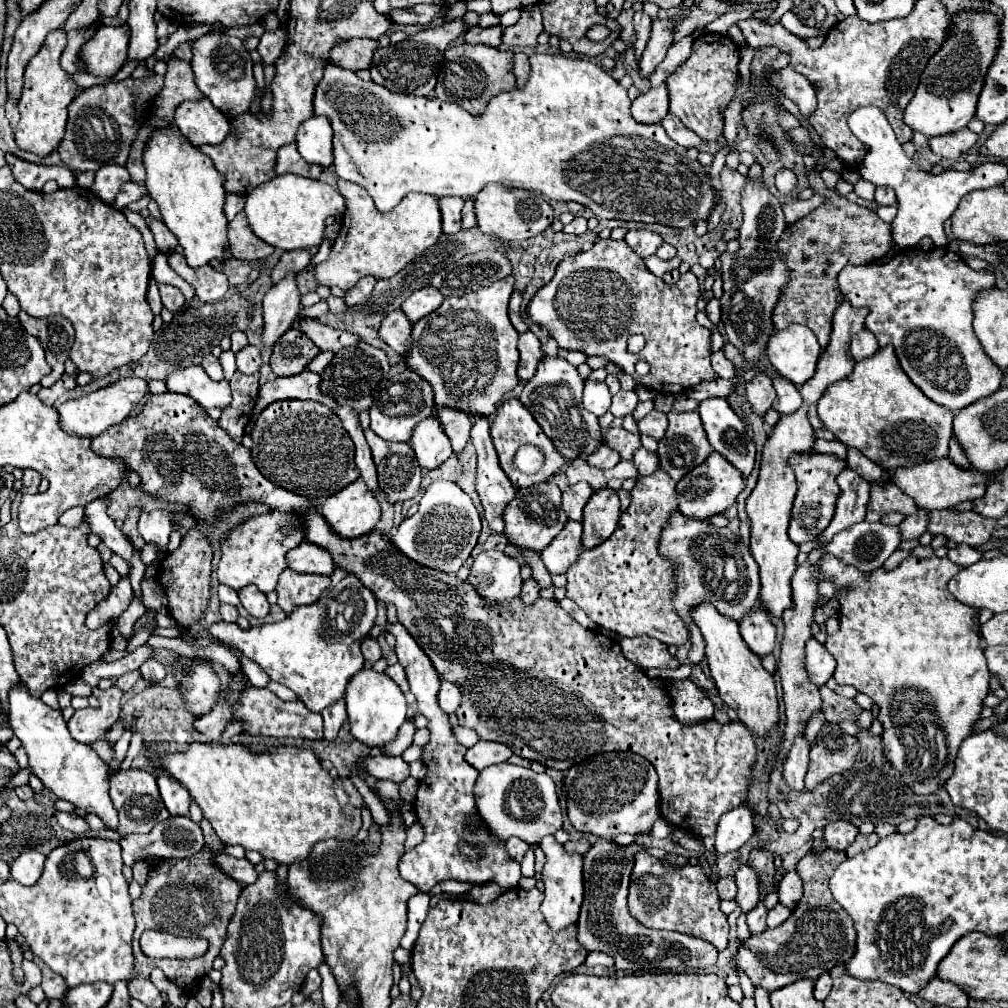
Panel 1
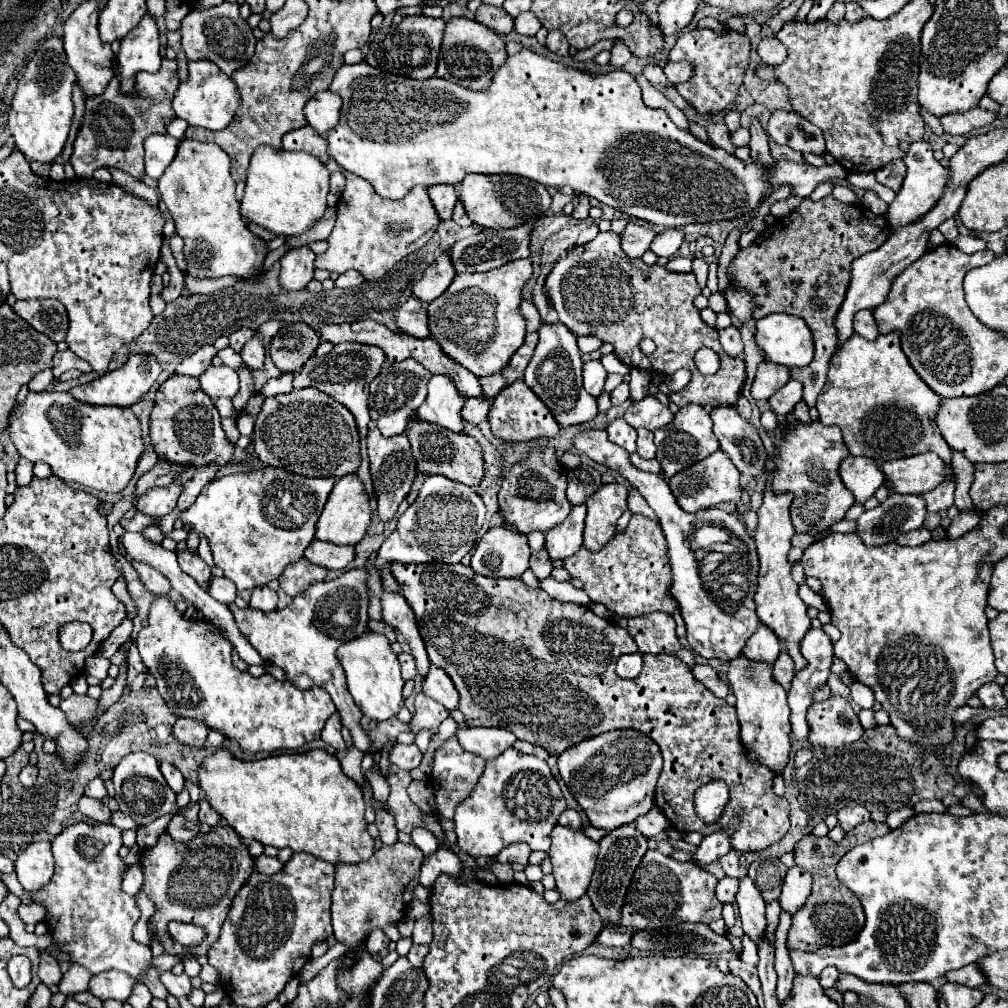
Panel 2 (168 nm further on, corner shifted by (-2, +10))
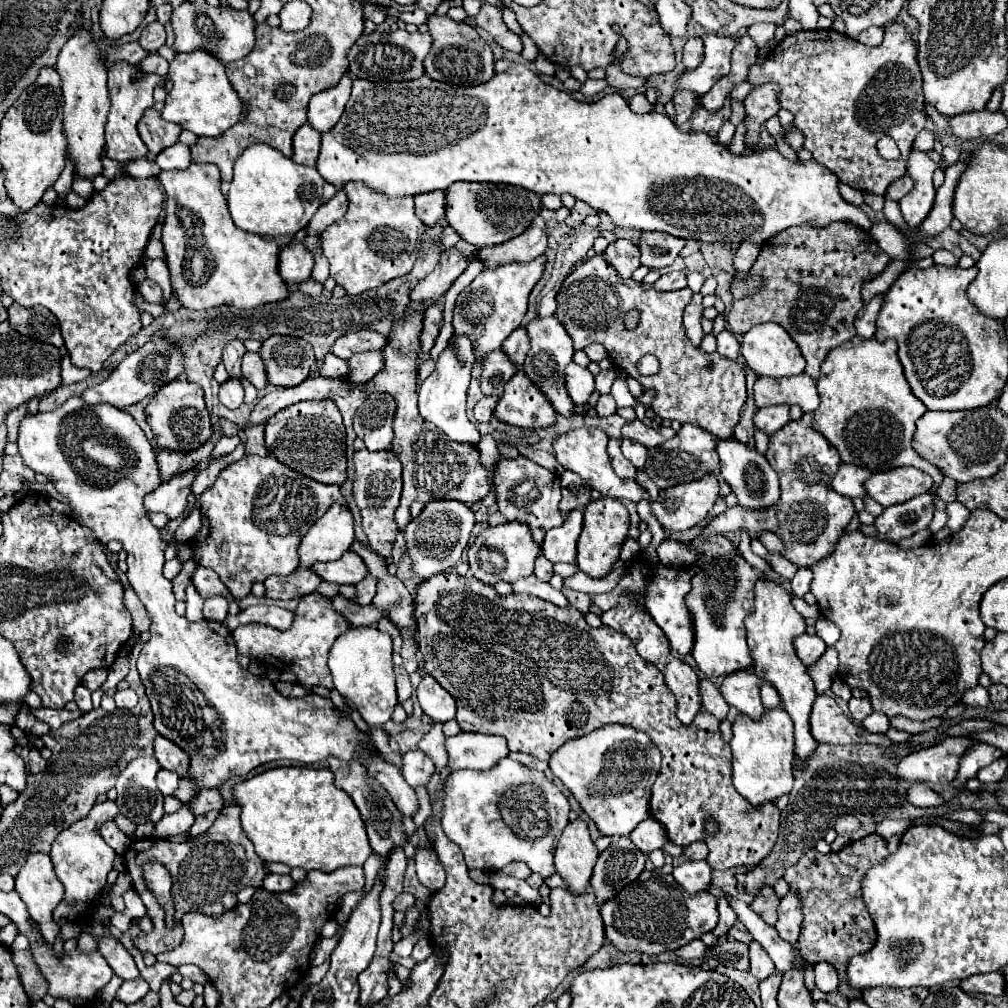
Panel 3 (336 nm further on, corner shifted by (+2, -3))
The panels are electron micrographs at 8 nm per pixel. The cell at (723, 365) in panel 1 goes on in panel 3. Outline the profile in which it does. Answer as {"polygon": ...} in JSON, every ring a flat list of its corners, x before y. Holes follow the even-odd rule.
{"polygon":[[721,331,717,335,717,353,729,359,737,359,739,355,739,341,731,331]]}

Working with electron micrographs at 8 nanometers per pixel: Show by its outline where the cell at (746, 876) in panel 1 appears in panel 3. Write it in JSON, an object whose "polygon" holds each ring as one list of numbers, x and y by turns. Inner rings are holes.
{"polygon":[[757,941,751,943,749,959,751,959,749,971,751,971,751,975,755,975,759,981,765,981,769,975,775,973,775,965,773,965,771,957,767,955,767,951,765,951]]}

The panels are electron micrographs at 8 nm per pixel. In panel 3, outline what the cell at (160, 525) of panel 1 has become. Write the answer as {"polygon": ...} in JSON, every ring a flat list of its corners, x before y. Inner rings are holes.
{"polygon":[[201,461,195,469,179,473,177,477,171,477,169,481,163,481,153,493,145,497,147,511,161,511,169,515,169,519,181,517,187,507,187,497,191,495,191,485,195,481,195,475,203,471,207,465,209,461]]}

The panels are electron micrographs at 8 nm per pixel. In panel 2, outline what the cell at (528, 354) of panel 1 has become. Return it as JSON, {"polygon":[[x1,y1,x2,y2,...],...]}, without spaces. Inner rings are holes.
{"polygon":[[529,332,525,338,525,344,513,354,513,358,509,360,509,366,503,368,503,372,501,372,507,380,507,384,513,384,515,380,523,378,523,372,531,360,531,356,533,356,535,346,537,346,537,332]]}

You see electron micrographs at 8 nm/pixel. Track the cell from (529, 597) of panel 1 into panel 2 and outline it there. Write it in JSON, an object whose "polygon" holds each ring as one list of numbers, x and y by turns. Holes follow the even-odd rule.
{"polygon":[[545,550,531,554,531,558,529,558,529,568,533,570,533,574,535,574,537,580,547,578,547,576,551,574,551,570,553,570,553,564,551,564,551,560,549,560,549,554,547,554]]}

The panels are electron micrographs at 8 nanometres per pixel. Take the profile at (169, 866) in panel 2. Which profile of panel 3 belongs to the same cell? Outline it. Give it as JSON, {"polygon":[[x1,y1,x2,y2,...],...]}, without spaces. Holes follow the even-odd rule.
{"polygon":[[231,805,231,807,223,807,217,821,199,837,193,839,193,835,183,841,183,843,171,843,167,839,157,839,157,837,149,837,149,839,135,839,131,841,129,849,125,851,123,859,125,859,125,867,133,879,133,889,135,893,141,897,141,901,147,907,147,915,153,921,153,931,151,933,139,933,139,937,133,939,133,947,139,953,165,953,175,949,177,945,181,945,181,917,189,911,199,911,205,915,221,915,229,909,233,909,237,905,237,893,245,887,257,887,261,889,263,879,271,873,267,869,267,863,261,861,261,857,257,857,253,843,245,837,245,831,239,825,239,813,241,807,239,805],[149,859,157,859,163,865,167,865,167,869,171,871,173,877,173,899,175,899,175,927,167,929,165,925,165,911,159,907,159,903,155,901,155,897,151,895,151,891,145,887,141,865]]}

